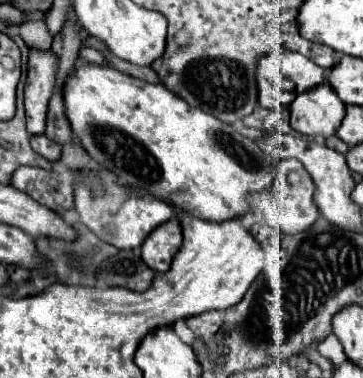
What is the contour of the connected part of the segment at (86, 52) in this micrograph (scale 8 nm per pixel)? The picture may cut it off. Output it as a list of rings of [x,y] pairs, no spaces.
[[[82,47],[79,52],[81,59],[84,61],[101,65],[104,63],[104,65],[107,65],[107,60],[105,57],[103,57],[103,54],[93,48]]]

